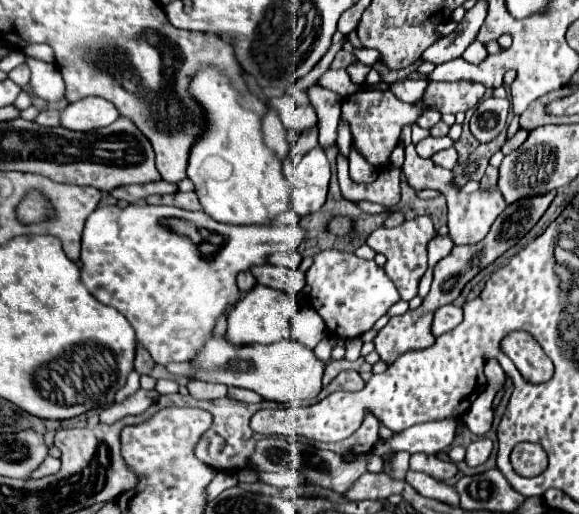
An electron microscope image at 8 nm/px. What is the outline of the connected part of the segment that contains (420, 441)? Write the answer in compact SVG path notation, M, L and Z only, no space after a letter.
M440 419L414 425L400 435L394 435L390 441L380 439L374 445L376 455L384 455L388 451L408 451L408 453L428 453L436 455L442 449L448 449L454 441L458 427L458 419Z

